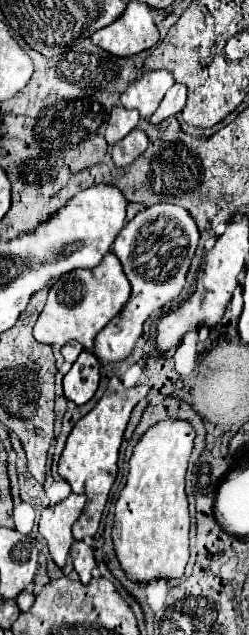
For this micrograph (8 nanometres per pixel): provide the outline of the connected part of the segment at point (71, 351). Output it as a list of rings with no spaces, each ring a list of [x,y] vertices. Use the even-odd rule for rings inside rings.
[[[69,342],[69,344],[65,344],[65,346],[61,348],[63,360],[65,360],[65,362],[75,362],[77,356],[81,354],[81,350],[83,350],[83,346],[79,346],[79,342]]]

